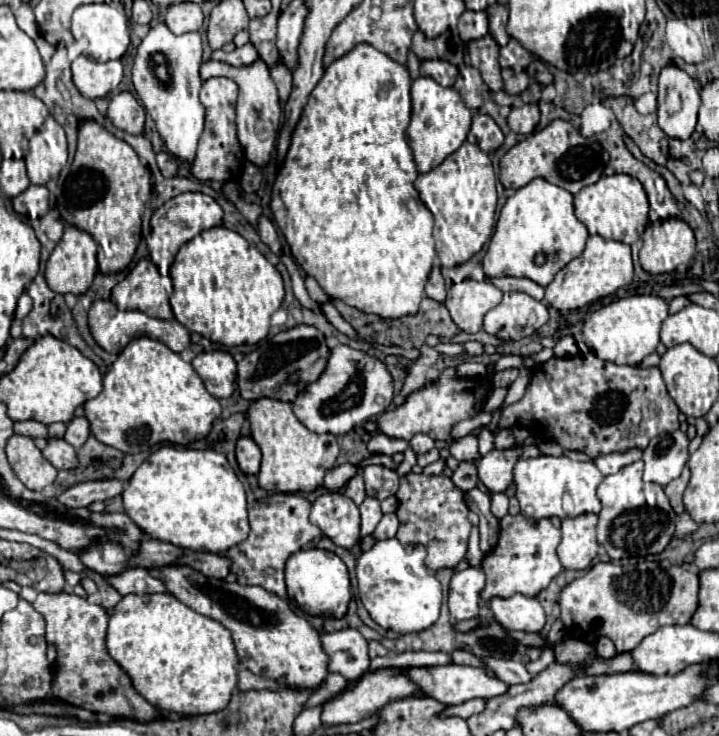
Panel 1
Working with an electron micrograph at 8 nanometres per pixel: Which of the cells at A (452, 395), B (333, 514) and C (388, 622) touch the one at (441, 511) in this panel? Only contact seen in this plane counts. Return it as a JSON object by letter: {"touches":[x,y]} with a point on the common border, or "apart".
{"A":"apart","B":"apart","C":{"touches":[425,556]}}

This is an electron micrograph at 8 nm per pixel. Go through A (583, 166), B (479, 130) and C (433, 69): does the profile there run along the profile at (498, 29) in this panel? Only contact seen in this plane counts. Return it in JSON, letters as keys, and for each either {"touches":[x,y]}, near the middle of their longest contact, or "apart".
{"A":"apart","B":"apart","C":"apart"}

